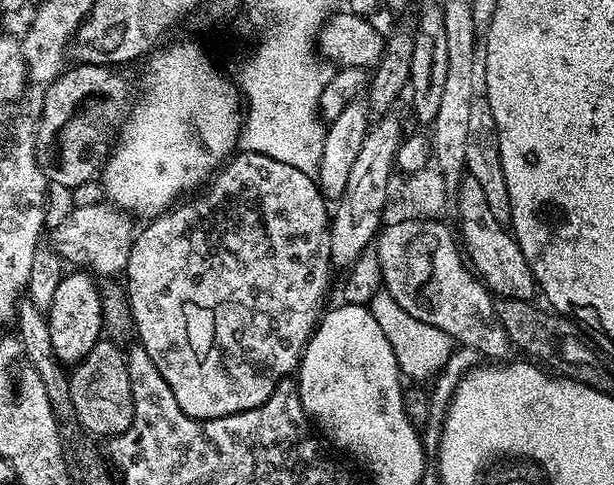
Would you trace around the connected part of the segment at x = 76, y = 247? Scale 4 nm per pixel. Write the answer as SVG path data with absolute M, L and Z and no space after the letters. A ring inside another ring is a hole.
M106 202L96 205L73 207L70 214L55 228L51 247L54 252L72 266L86 266L96 274L104 276L118 275L125 271L131 246L136 235L132 228L131 217L121 209Z

